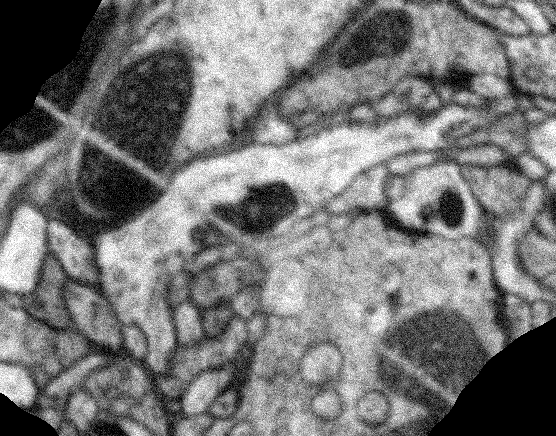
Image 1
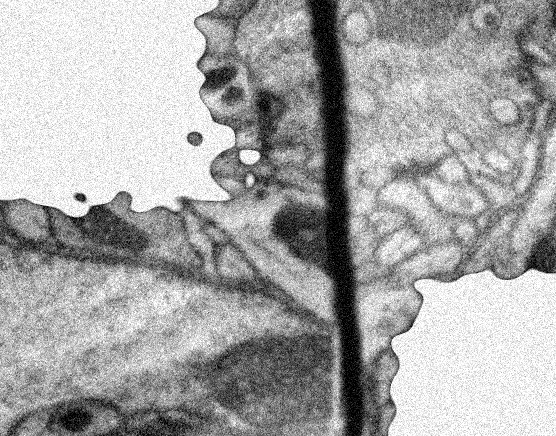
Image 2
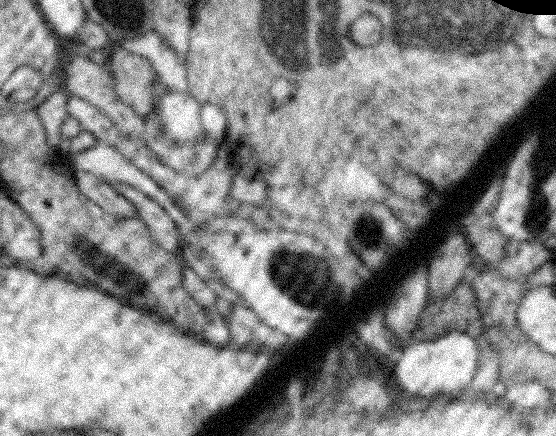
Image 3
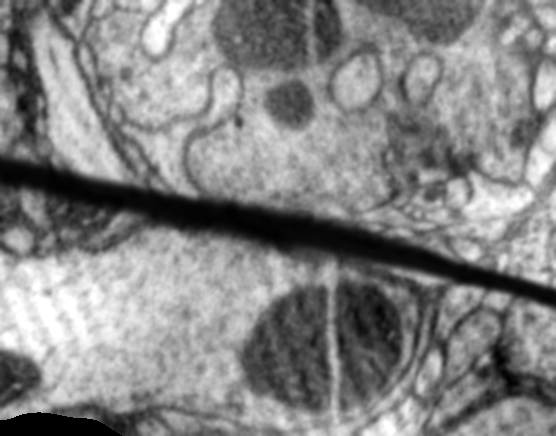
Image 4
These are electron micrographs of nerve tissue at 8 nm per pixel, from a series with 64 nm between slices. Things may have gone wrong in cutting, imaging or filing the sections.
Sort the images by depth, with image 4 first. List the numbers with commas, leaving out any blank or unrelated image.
4, 1, 2, 3

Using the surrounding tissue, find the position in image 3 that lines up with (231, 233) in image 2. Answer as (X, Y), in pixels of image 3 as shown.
(230, 288)

